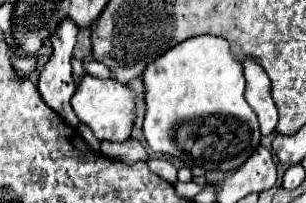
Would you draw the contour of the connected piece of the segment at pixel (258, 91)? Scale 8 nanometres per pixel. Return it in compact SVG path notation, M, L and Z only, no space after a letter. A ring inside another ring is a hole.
M249 58L243 62L243 70L245 70L245 78L247 78L245 98L259 116L261 134L265 134L265 136L273 134L279 114L277 114L275 102L271 98L271 80L269 80L267 72Z

